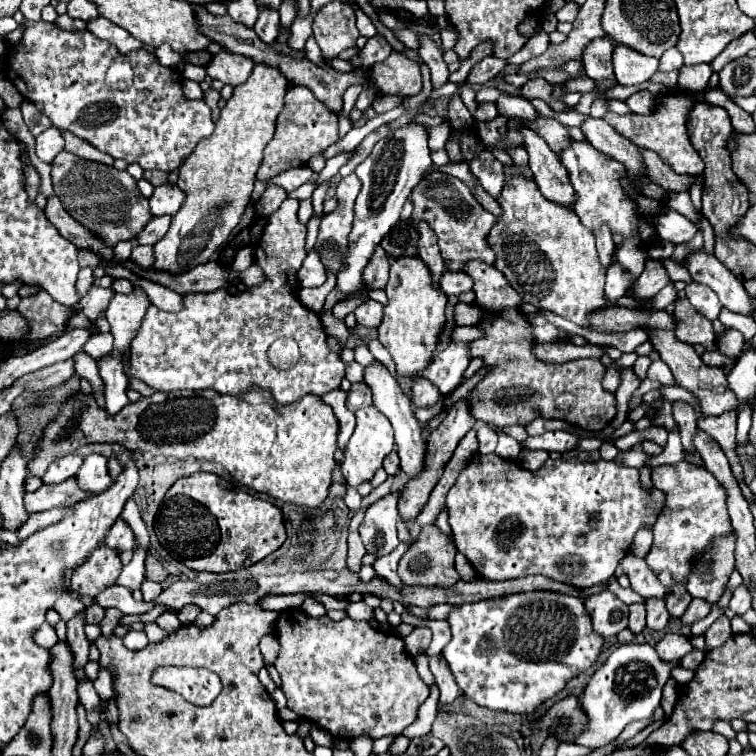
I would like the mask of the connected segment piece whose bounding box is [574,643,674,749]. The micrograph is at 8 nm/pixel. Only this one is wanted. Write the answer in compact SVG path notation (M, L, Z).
M626 643L616 647L604 665L592 673L582 693L582 709L590 719L590 727L574 743L592 749L604 747L616 739L630 721L648 719L662 699L662 687L668 681L672 667L674 665L662 661L648 643Z

